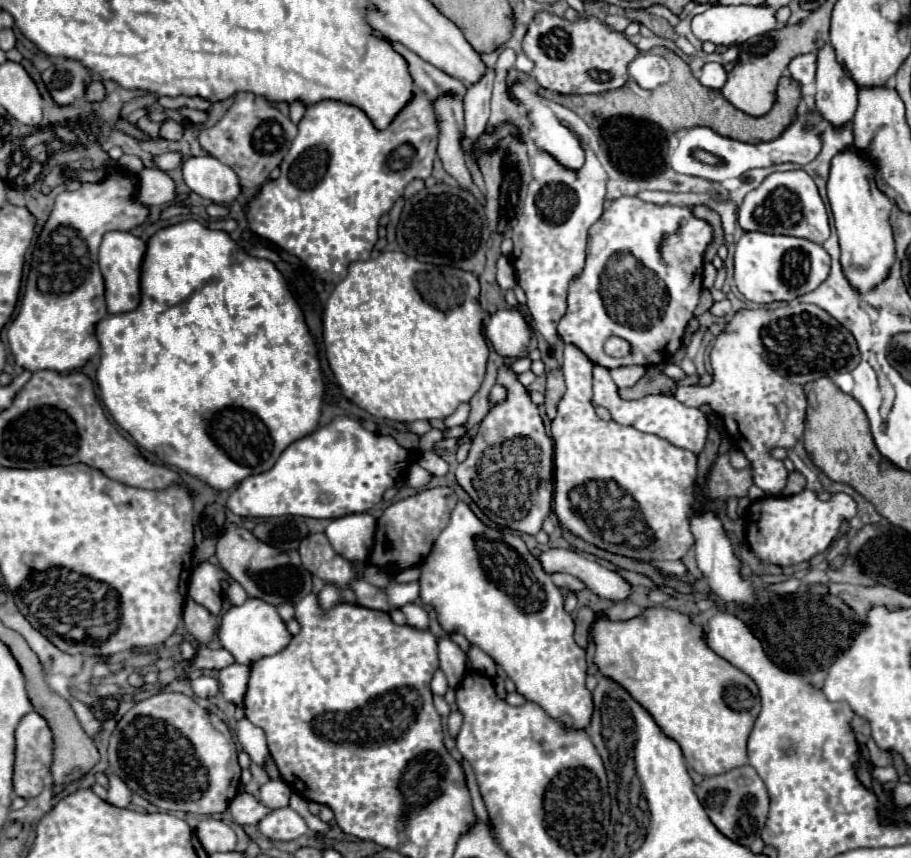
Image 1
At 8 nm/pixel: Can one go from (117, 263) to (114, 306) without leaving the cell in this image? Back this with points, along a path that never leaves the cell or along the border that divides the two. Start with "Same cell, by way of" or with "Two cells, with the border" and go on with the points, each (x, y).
Same cell, by way of (117, 277), (122, 290)

